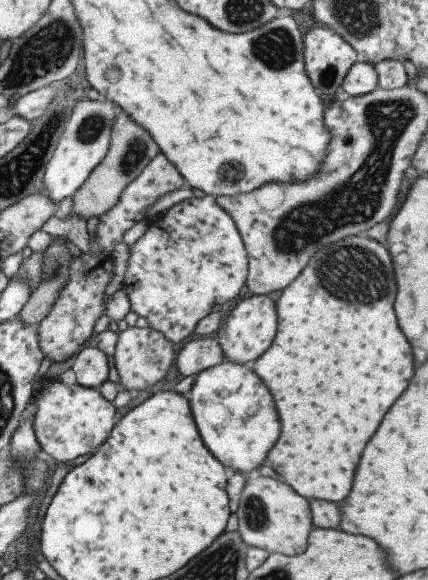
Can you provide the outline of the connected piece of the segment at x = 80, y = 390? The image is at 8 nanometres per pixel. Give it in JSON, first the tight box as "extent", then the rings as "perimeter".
{"extent":[33,379,115,462],"perimeter":[[[57,379],[48,380],[33,396],[36,411],[33,414],[33,434],[39,448],[58,462],[69,462],[77,456],[91,454],[105,442],[111,428],[115,426],[115,407],[98,389],[66,385]]]}

